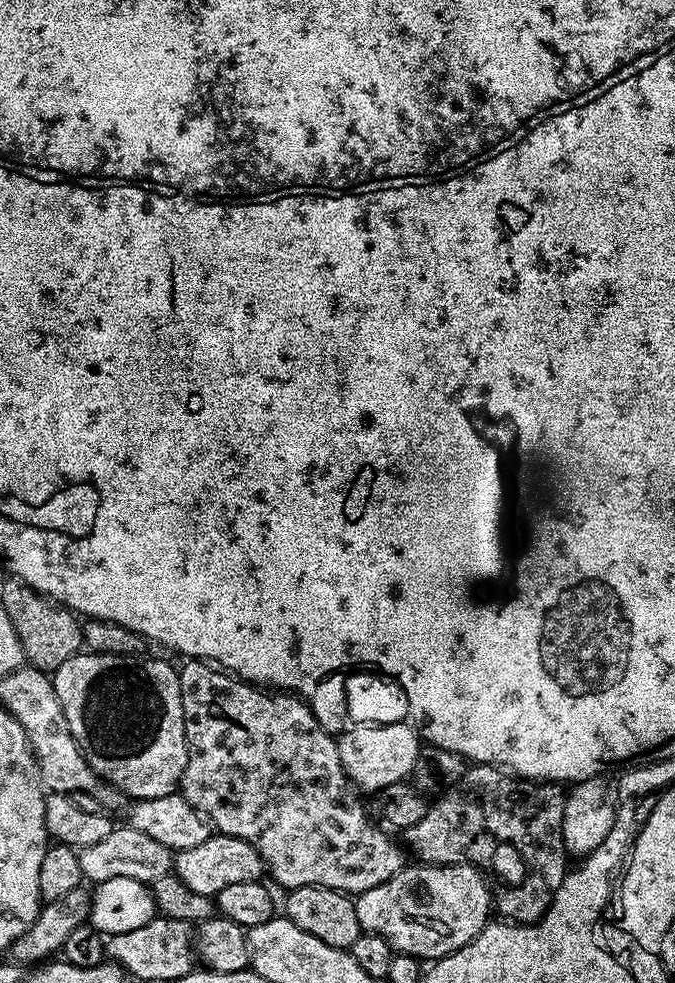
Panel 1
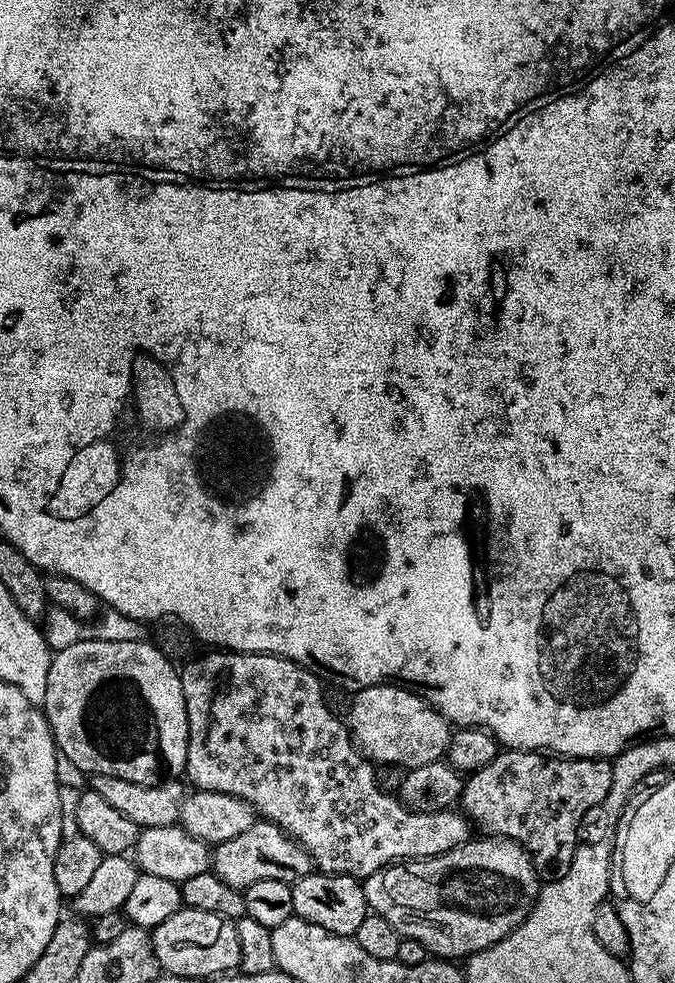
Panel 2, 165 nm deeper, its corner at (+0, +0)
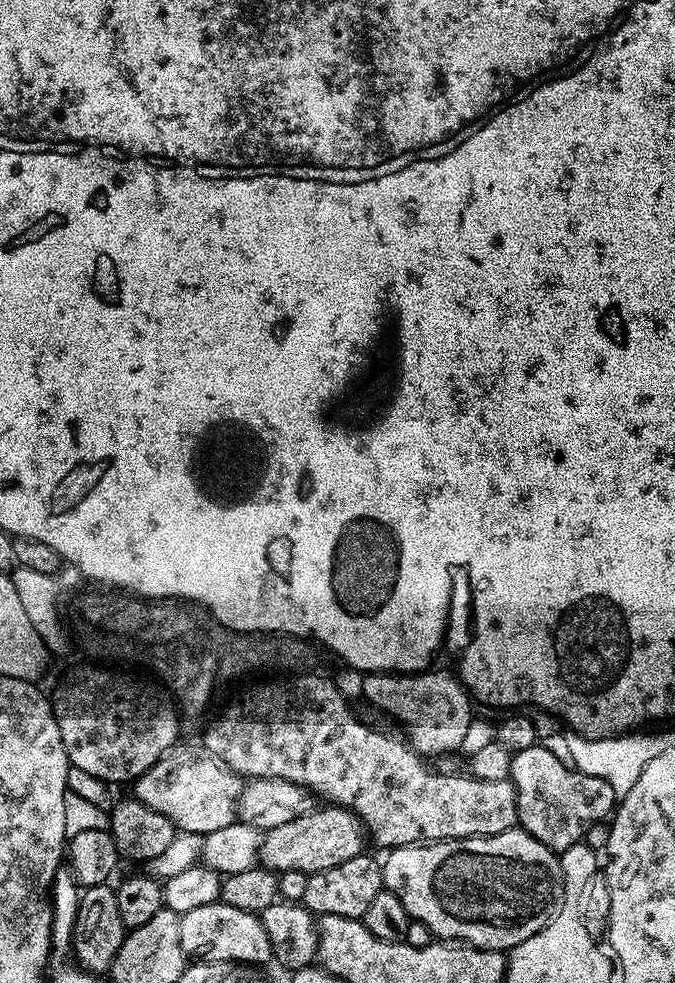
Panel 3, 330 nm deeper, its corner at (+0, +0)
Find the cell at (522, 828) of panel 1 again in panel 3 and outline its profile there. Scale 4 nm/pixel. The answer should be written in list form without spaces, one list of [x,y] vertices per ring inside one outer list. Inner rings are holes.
[[[537,742],[528,748],[513,751],[508,776],[512,790],[516,794],[516,819],[519,827],[529,832],[534,838],[538,838],[542,846],[559,854],[565,852],[570,846],[581,843],[585,839],[584,831],[591,824],[598,823],[603,816],[611,817],[617,807],[618,797],[616,789],[610,786],[610,782],[596,775],[595,771],[575,772],[574,769],[567,768],[550,749],[543,748],[542,744]]]

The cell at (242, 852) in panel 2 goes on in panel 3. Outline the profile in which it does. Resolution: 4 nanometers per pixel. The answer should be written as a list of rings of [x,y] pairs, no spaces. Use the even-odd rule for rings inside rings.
[[[339,806],[325,807],[325,812],[313,810],[282,826],[267,829],[261,835],[258,860],[263,867],[281,872],[321,872],[330,870],[350,858],[361,855],[366,845],[366,830],[360,819],[349,808]]]

